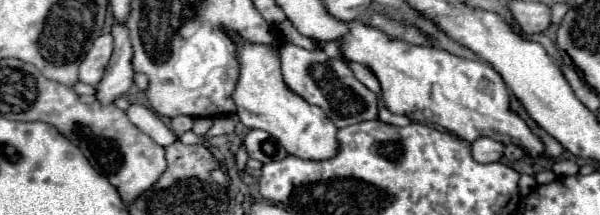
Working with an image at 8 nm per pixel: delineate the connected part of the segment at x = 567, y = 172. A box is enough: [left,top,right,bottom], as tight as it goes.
[554,160,578,176]

